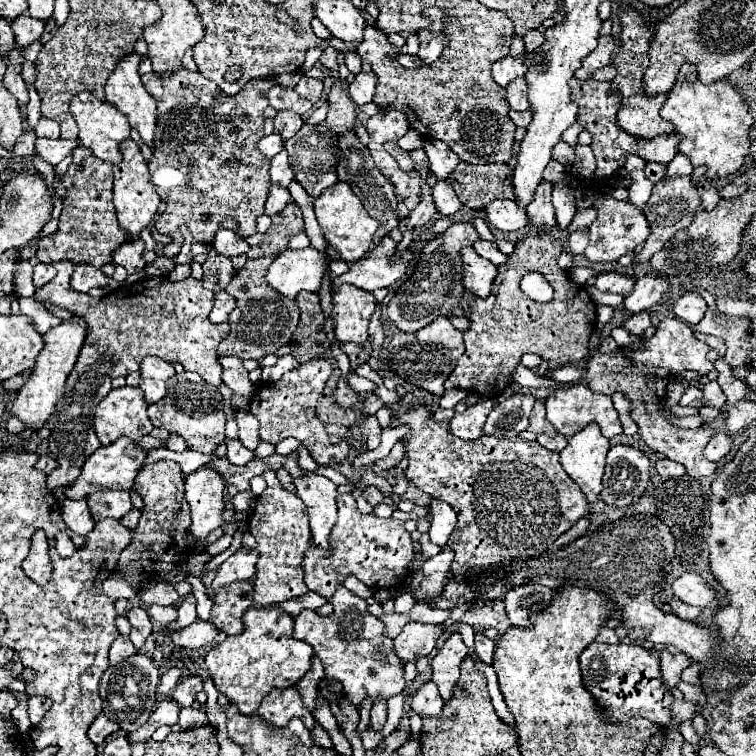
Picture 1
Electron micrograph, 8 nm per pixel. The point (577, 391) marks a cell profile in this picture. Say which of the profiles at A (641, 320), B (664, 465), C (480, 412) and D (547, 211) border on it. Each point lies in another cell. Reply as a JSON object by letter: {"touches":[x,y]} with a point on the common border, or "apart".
{"A":"apart","B":"apart","C":"apart","D":"apart"}

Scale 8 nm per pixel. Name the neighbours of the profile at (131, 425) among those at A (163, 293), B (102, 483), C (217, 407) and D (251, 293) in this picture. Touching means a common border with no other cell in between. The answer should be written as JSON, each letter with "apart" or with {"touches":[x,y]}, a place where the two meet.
{"A":{"touches":[92,417]},"B":{"touches":[117,438]},"C":{"touches":[149,416]},"D":"apart"}

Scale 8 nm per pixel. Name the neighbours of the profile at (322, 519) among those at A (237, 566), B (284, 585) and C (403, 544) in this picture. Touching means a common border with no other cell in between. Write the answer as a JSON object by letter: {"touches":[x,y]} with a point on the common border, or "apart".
{"A":"apart","B":{"touches":[307,516]},"C":{"touches":[330,531]}}

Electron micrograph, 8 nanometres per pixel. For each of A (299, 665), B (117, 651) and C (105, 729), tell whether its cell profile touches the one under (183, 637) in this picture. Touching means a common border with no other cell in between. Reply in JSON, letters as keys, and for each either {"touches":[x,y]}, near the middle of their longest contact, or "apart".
{"A":{"touches":[217,642]},"B":"apart","C":"apart"}

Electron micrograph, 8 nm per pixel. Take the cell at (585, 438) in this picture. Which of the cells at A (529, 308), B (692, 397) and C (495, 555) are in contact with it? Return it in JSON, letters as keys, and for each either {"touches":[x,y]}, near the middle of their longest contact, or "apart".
{"A":"apart","B":"apart","C":{"touches":[572,479]}}

